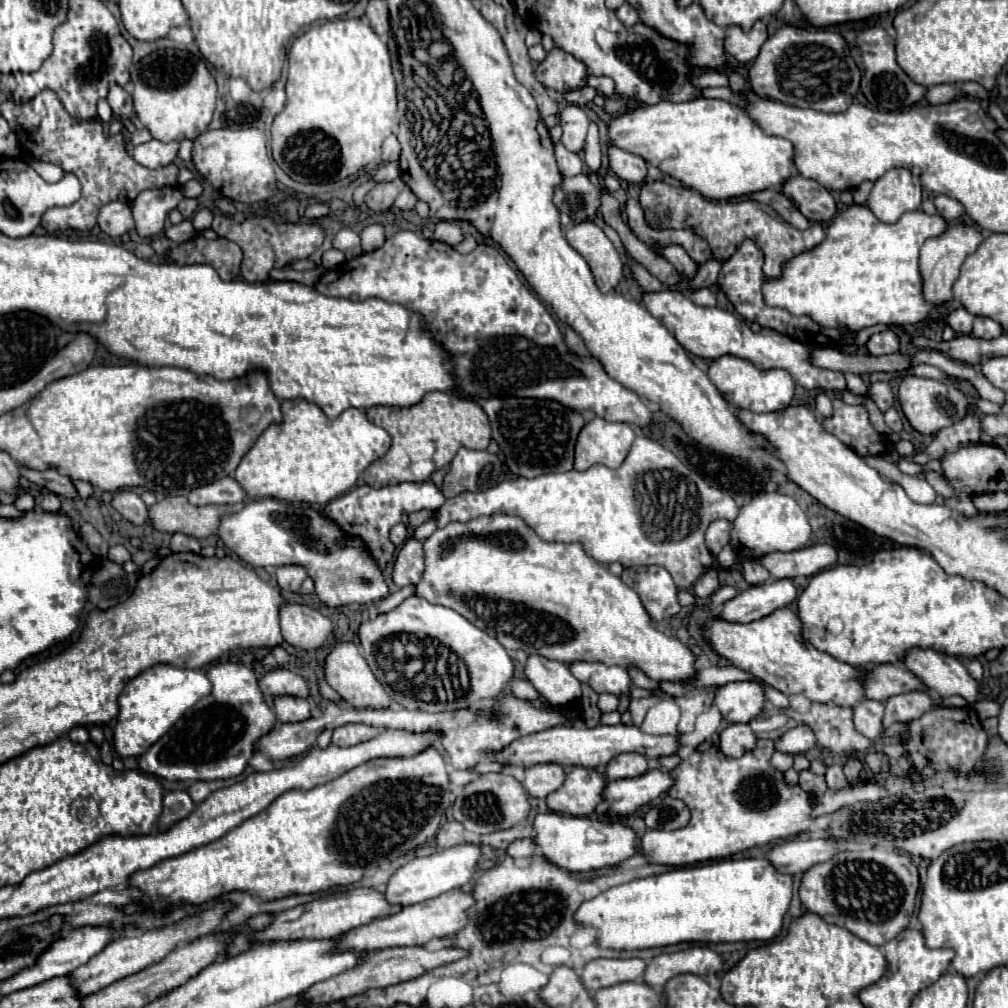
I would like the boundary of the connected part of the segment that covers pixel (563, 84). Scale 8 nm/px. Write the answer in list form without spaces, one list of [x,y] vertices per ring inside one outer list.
[[[553,48],[551,52],[547,52],[545,60],[535,68],[535,78],[545,88],[557,92],[583,88],[585,76],[587,76],[585,66],[567,52],[561,52],[561,48]]]

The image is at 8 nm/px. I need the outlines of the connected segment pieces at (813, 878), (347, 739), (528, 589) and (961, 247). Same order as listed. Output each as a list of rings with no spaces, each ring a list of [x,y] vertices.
[[[869,848],[859,852],[841,852],[831,860],[809,868],[801,880],[799,898],[809,912],[847,928],[873,946],[883,946],[907,928],[909,922],[905,920],[915,910],[917,890],[917,866],[907,856]]]
[[[343,724],[333,730],[333,742],[337,746],[353,746],[353,744],[371,740],[379,732],[381,732],[379,728],[369,726],[369,724]]]
[[[491,514],[491,516],[481,516],[469,522],[451,522],[445,528],[435,530],[427,540],[425,540],[425,572],[421,576],[421,580],[415,584],[415,596],[421,596],[425,600],[429,600],[431,604],[441,604],[447,608],[453,608],[455,612],[461,612],[461,616],[465,616],[471,624],[477,624],[477,628],[485,628],[485,632],[489,632],[489,636],[497,636],[497,640],[501,640],[501,644],[505,644],[507,650],[523,650],[525,654],[539,654],[551,660],[559,660],[565,664],[571,664],[573,660],[585,660],[585,662],[603,662],[603,664],[615,664],[615,666],[627,666],[627,668],[639,668],[643,674],[647,674],[651,680],[661,682],[691,682],[695,680],[695,654],[691,652],[691,648],[687,648],[687,644],[683,644],[679,638],[665,634],[663,630],[659,630],[655,626],[655,622],[651,620],[651,616],[647,614],[647,610],[641,604],[641,598],[637,596],[635,590],[631,590],[619,576],[613,576],[607,566],[595,562],[593,558],[587,556],[587,552],[583,550],[581,544],[573,542],[573,544],[559,544],[559,542],[545,542],[541,540],[521,518],[517,516],[507,516],[507,514]]]
[[[949,224],[941,236],[925,240],[925,244],[921,246],[921,252],[919,252],[919,272],[923,278],[921,288],[923,288],[925,302],[929,302],[933,306],[943,306],[945,302],[951,300],[951,286],[959,276],[959,268],[961,268],[965,256],[975,252],[977,246],[981,244],[981,240],[983,240],[981,230],[977,226],[967,226],[967,224]]]

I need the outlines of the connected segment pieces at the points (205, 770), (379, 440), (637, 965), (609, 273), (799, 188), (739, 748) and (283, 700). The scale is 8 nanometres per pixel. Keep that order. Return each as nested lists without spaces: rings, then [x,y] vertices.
[[[213,664],[207,668],[213,684],[209,696],[199,700],[157,744],[139,758],[143,772],[165,780],[219,780],[235,778],[247,768],[255,742],[275,728],[275,714],[257,688],[257,676],[243,664]]]
[[[283,400],[283,420],[271,424],[241,458],[235,480],[249,498],[277,498],[287,502],[327,504],[333,498],[349,492],[359,474],[391,444],[391,436],[371,424],[365,410],[351,408],[339,418],[329,420],[323,410],[307,400]]]
[[[597,958],[597,960],[591,960],[581,970],[579,978],[589,992],[595,992],[597,988],[639,980],[643,976],[643,970],[645,970],[645,962],[641,958],[629,958],[629,960]]]
[[[577,224],[565,232],[565,240],[585,258],[601,292],[611,292],[619,284],[623,278],[623,262],[611,240],[597,224]]]
[[[799,174],[791,176],[783,184],[783,194],[793,200],[797,210],[815,222],[831,222],[837,214],[837,206],[829,190],[825,190],[819,182],[803,178]]]
[[[729,724],[719,734],[719,750],[727,758],[743,756],[745,752],[755,748],[755,742],[757,742],[757,738],[747,724]]]
[[[277,696],[275,714],[279,722],[303,722],[311,718],[309,702],[305,698],[293,698],[293,696]]]

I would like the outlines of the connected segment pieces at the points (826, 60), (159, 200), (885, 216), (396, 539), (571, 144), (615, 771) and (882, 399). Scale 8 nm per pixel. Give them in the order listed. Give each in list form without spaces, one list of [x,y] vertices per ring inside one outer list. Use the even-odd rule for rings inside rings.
[[[783,26],[771,38],[767,38],[759,56],[751,62],[749,68],[749,82],[753,92],[757,92],[761,98],[821,112],[843,112],[853,102],[859,90],[859,80],[861,72],[847,56],[847,44],[841,34],[795,26]]]
[[[155,188],[145,190],[133,202],[133,218],[139,236],[147,238],[163,230],[169,210],[177,208],[183,194],[177,188]]]
[[[891,168],[875,182],[867,206],[881,222],[897,222],[901,214],[921,206],[919,178],[907,168]]]
[[[395,524],[391,528],[391,532],[389,532],[389,538],[391,538],[391,542],[395,546],[401,546],[407,540],[407,528],[405,528],[405,524]]]
[[[567,104],[559,112],[559,122],[563,128],[561,142],[565,144],[567,150],[579,152],[585,144],[585,136],[587,136],[587,128],[589,128],[589,118],[587,118],[585,110],[581,106]]]
[[[621,754],[615,756],[607,764],[607,778],[619,780],[619,778],[635,778],[647,772],[647,758],[641,754]]]
[[[887,382],[871,384],[870,396],[873,402],[881,408],[881,412],[885,412],[885,408],[889,408],[893,404],[893,392],[891,392],[891,386]]]

